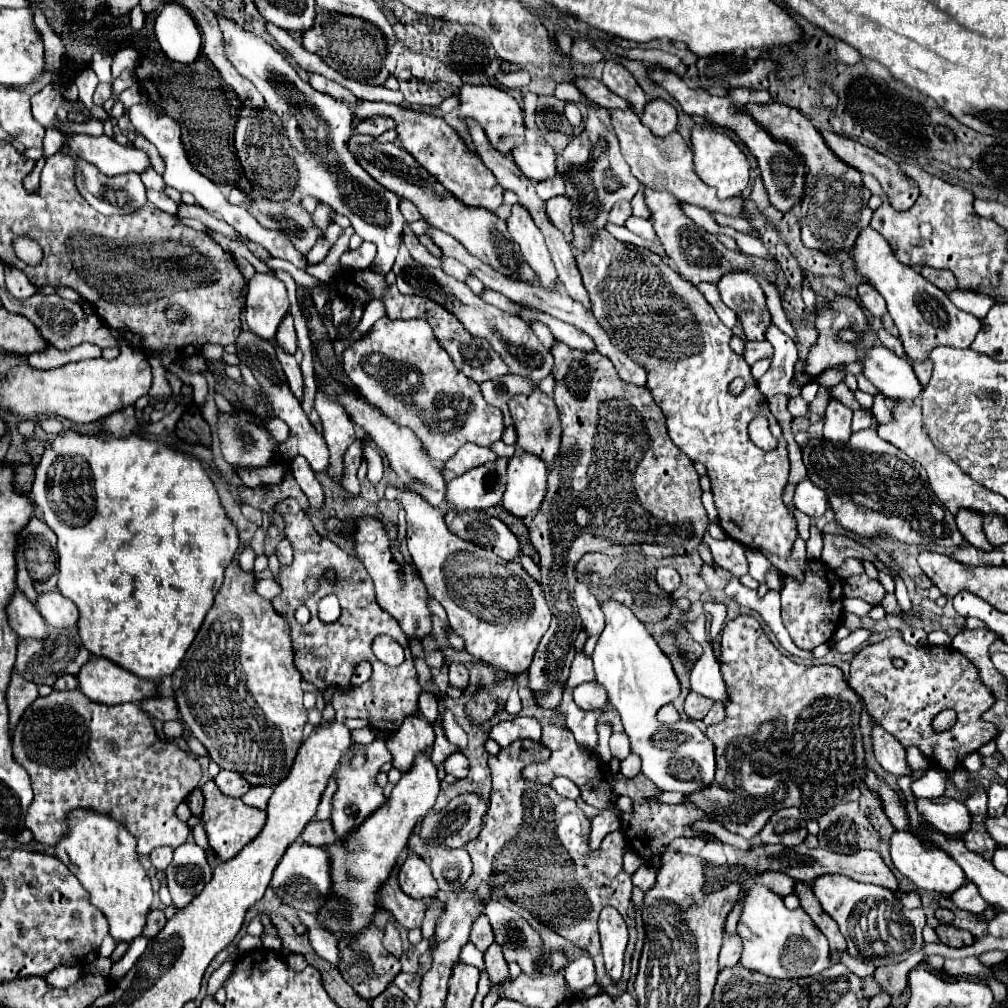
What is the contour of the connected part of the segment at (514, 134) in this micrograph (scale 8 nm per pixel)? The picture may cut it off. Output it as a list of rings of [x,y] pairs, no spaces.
[[[463,85],[459,89],[459,117],[461,119],[475,119],[485,135],[489,137],[489,141],[493,143],[493,147],[501,153],[509,153],[515,145],[519,145],[523,141],[523,133],[525,133],[525,123],[523,123],[523,109],[519,107],[519,103],[505,93],[499,87],[493,85]]]

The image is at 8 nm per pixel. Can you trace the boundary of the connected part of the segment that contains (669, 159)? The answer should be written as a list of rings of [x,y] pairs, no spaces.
[[[621,109],[611,111],[611,121],[615,127],[615,133],[621,143],[621,153],[625,161],[631,167],[631,173],[639,179],[643,187],[655,189],[655,191],[669,191],[675,195],[681,203],[691,203],[695,207],[701,207],[709,213],[723,213],[729,217],[743,217],[751,221],[751,217],[745,211],[745,201],[741,197],[731,197],[731,199],[719,199],[715,195],[713,187],[707,187],[693,169],[693,151],[685,143],[683,147],[683,137],[679,131],[669,133],[667,137],[655,137],[651,131],[641,123],[641,119],[635,113],[625,113]]]

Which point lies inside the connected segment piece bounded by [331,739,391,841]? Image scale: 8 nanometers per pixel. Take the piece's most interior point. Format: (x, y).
(357, 797)

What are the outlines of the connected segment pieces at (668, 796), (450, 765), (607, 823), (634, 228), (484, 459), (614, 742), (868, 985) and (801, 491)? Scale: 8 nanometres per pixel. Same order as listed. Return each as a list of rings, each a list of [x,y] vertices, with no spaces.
[[[662,792],[655,798],[660,803],[666,804],[684,804],[685,795],[679,792]]]
[[[461,751],[449,755],[443,765],[445,765],[445,775],[453,775],[455,779],[463,779],[469,769],[469,763]]]
[[[603,809],[597,817],[593,817],[593,823],[591,825],[593,825],[593,829],[591,829],[591,847],[597,849],[599,843],[601,843],[601,839],[607,833],[619,829],[619,815],[615,815],[615,811]]]
[[[629,217],[627,223],[625,223],[625,227],[627,227],[631,233],[635,233],[635,235],[639,235],[639,237],[643,237],[643,239],[655,239],[655,237],[657,237],[657,235],[655,235],[655,229],[653,229],[653,223],[651,223],[649,219]]]
[[[467,443],[453,455],[453,459],[449,459],[445,463],[445,471],[449,475],[463,475],[483,463],[493,463],[495,459],[497,459],[497,455],[489,447]]]
[[[624,732],[611,735],[609,747],[611,747],[613,759],[619,759],[619,761],[623,761],[623,759],[631,753],[631,751],[629,751],[629,739],[627,739],[627,735],[625,735]]]
[[[871,975],[863,977],[861,981],[863,981],[863,991],[867,999],[871,999],[873,995],[879,995],[883,991],[883,987],[879,987],[879,983],[875,981],[875,977],[871,977]]]
[[[803,479],[795,489],[793,505],[795,505],[795,509],[799,509],[801,513],[805,513],[809,517],[821,517],[827,509],[827,499],[821,489],[817,489],[811,481]]]

